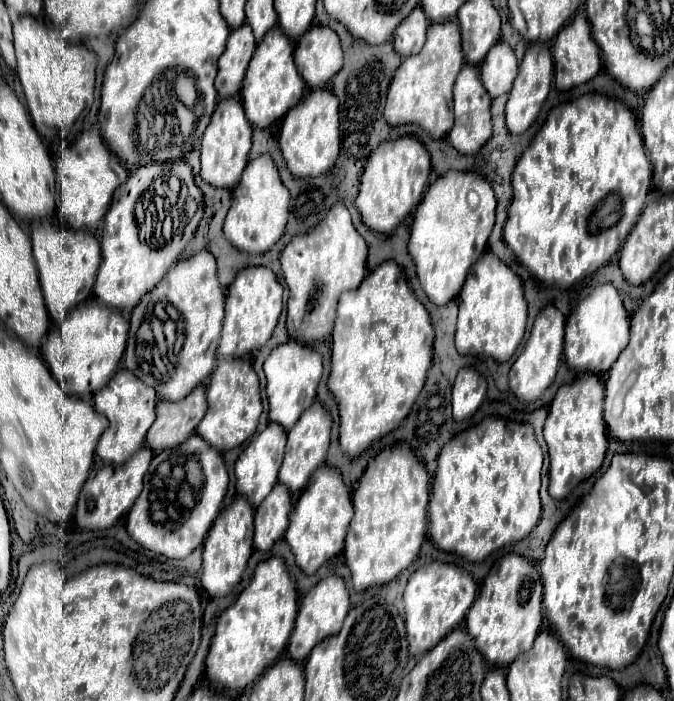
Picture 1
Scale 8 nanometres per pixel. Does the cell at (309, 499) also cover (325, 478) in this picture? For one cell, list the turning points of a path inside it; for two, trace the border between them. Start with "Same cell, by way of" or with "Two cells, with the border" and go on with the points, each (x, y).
Same cell, by way of (316, 490)

